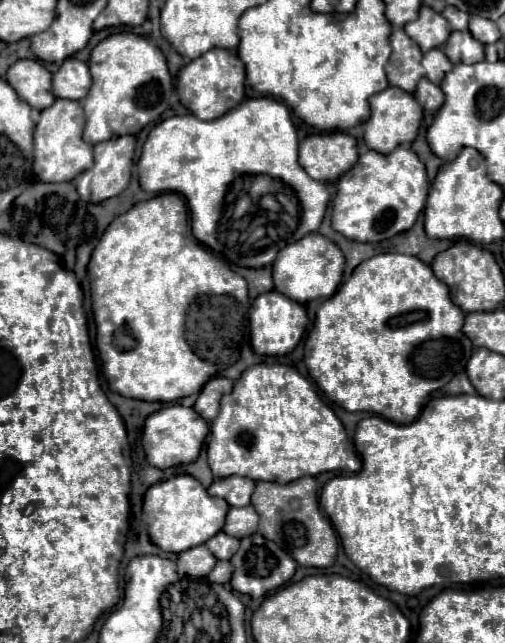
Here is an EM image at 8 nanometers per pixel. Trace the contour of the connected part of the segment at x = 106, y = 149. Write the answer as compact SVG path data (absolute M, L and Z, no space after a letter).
M124 135L118 137L114 141L104 141L94 145L94 165L88 171L82 171L76 179L74 185L80 198L90 203L100 203L104 199L116 197L120 195L132 177L132 159L134 159L134 137L132 135Z

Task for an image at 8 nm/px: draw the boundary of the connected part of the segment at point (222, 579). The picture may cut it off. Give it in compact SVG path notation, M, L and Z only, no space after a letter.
M218 561L216 563L216 567L212 569L212 573L208 575L208 581L212 581L212 583L220 583L220 585L226 585L228 581L230 581L230 577L232 577L232 565L230 565L230 561Z

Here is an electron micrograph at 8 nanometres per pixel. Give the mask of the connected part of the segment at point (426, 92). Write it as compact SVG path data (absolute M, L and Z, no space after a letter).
M426 77L420 79L420 83L414 91L414 97L426 111L432 111L432 113L436 113L442 107L442 101L444 101L442 89L438 85L434 85L432 81L428 81Z

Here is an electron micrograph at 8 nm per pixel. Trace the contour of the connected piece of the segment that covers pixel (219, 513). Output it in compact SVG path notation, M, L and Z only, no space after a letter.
M176 475L168 481L152 485L144 495L142 517L154 545L166 553L182 553L194 545L206 543L214 533L222 531L230 505L218 497L210 497L202 483L192 475Z

